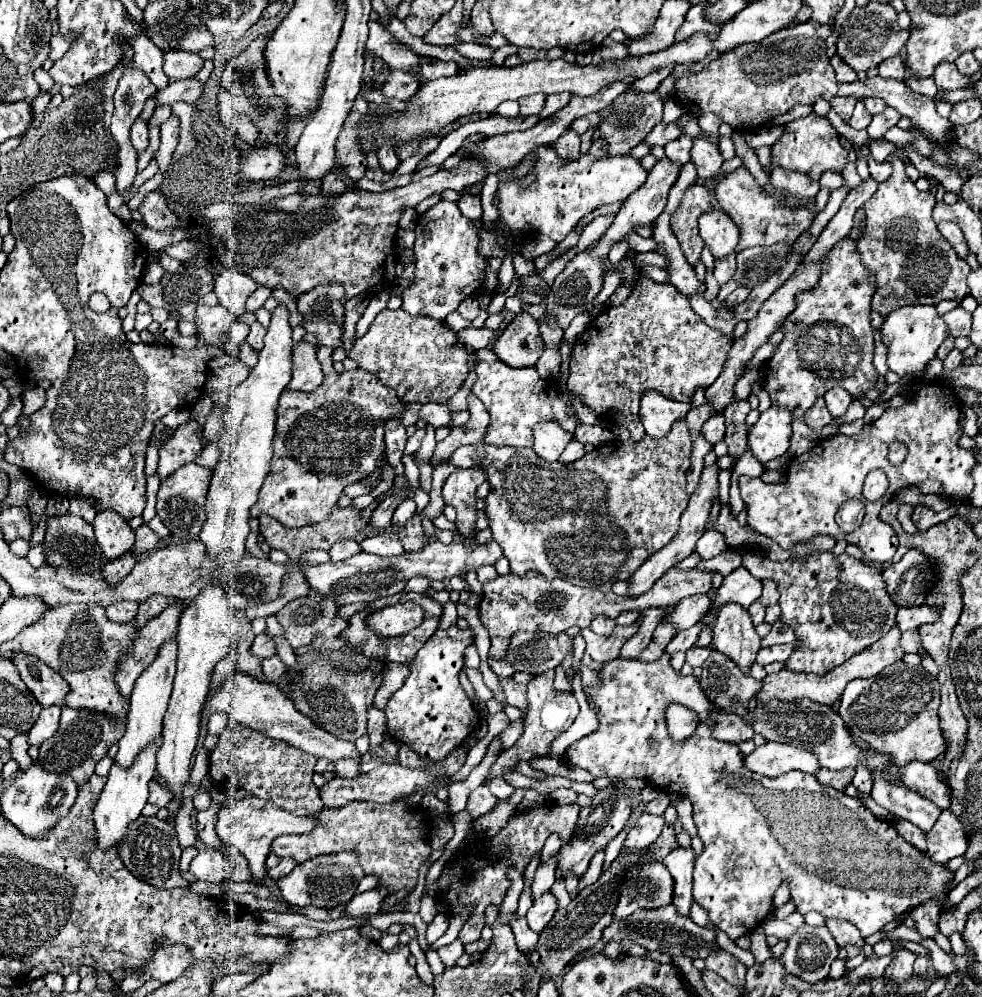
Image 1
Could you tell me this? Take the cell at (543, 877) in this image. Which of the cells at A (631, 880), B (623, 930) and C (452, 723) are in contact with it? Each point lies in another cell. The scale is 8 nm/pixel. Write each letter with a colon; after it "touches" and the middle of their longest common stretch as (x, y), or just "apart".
A: apart
B: apart
C: apart

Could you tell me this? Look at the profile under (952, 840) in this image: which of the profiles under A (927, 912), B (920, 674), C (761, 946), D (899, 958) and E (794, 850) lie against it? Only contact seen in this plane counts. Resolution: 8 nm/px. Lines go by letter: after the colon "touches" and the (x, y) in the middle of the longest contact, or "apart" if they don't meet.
A: apart
B: apart
C: apart
D: apart
E: touches (933, 859)

